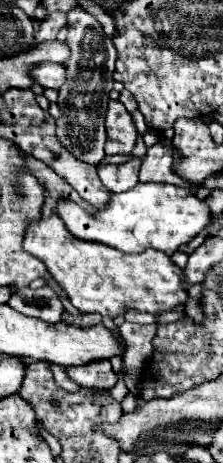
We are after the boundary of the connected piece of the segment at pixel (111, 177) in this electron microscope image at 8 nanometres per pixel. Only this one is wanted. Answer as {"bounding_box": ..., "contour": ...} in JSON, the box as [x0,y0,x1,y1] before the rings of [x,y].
{"bounding_box":[98,158,140,192],"contour":[[[132,158],[126,164],[104,164],[98,168],[98,174],[102,184],[110,192],[126,192],[136,186],[138,170],[140,170],[140,160]]]}

